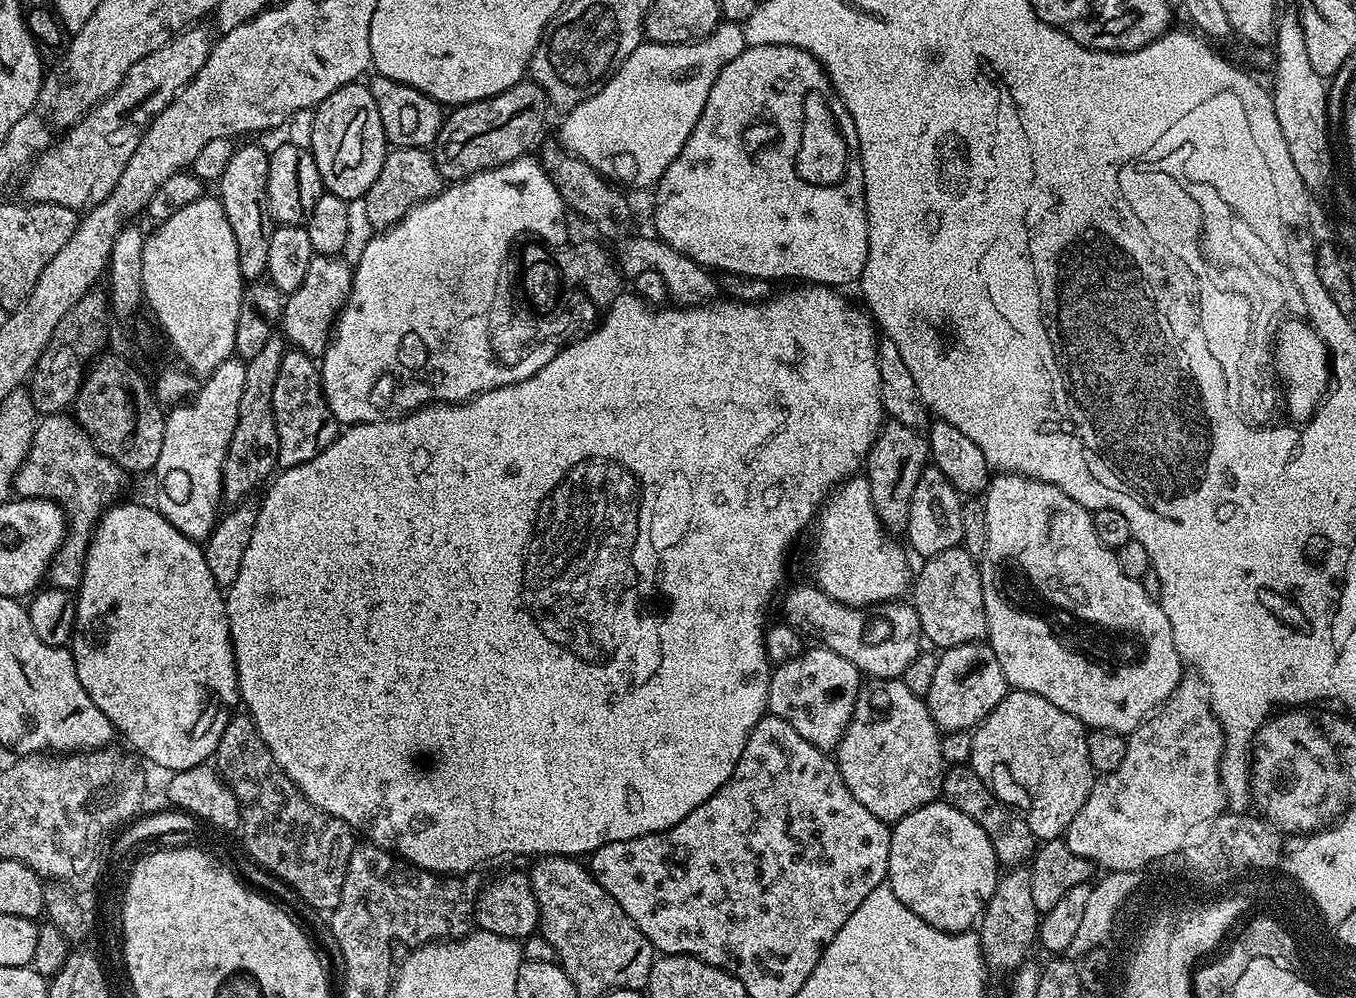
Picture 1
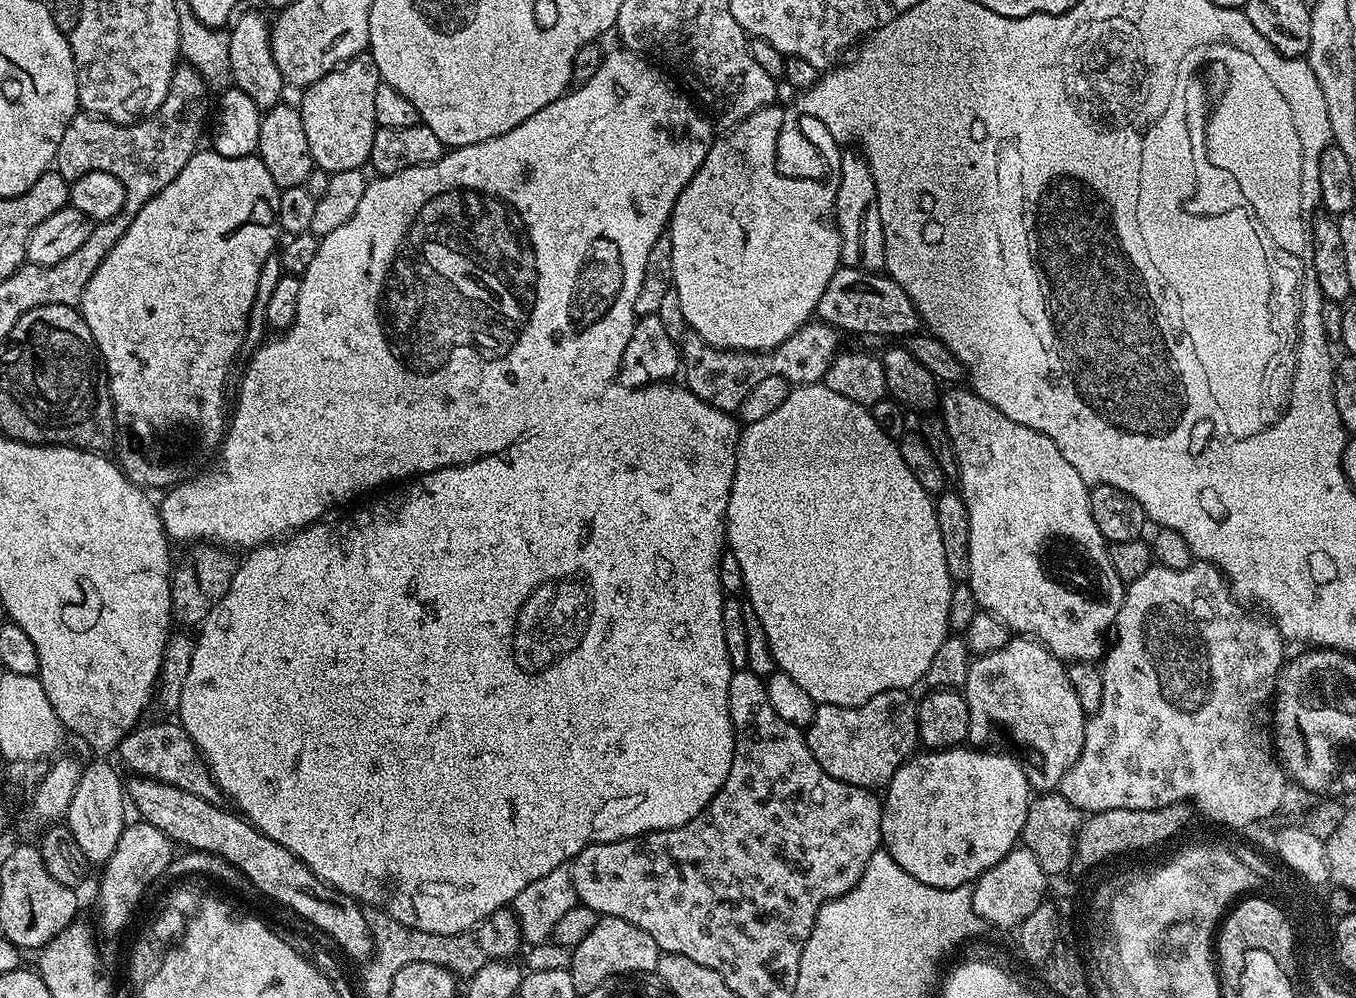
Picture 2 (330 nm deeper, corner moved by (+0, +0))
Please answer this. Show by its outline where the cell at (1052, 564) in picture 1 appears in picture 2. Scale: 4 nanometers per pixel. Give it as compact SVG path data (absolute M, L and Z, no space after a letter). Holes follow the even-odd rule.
M952 386L948 393L941 395L938 400L938 412L942 417L946 430L950 434L950 442L954 446L956 466L958 469L958 491L966 502L966 510L970 514L970 570L968 571L967 584L970 590L974 590L974 598L977 605L983 611L994 614L1013 633L1024 638L1031 638L1043 644L1058 657L1061 662L1073 660L1099 661L1105 655L1106 643L1104 635L1113 631L1116 615L1124 601L1126 585L1123 580L1114 574L1114 565L1110 563L1108 553L1109 543L1094 526L1094 518L1090 514L1090 502L1088 501L1089 485L1080 476L1078 470L1070 462L1066 462L1064 449L1059 448L1050 438L1046 438L1044 432L1034 430L1030 424L1014 422L1006 414L1002 414L1000 408L990 406L986 398L982 398L973 392L968 386Z

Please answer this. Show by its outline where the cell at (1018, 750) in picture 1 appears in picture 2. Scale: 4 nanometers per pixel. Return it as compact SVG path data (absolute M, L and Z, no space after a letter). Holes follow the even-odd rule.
M1009 639L1006 646L977 655L971 661L970 674L966 674L962 691L970 706L967 743L981 750L992 750L1012 743L1022 757L1028 786L1033 793L1043 794L1059 789L1066 770L1070 770L1082 754L1086 714L1074 695L1074 689L1070 687L1068 669L1058 657L1034 639Z

